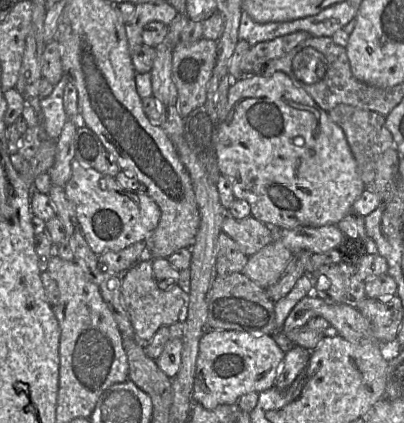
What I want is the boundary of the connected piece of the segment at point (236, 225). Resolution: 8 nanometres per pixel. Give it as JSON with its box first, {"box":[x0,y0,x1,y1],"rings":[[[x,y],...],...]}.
{"box":[222,214,276,256],"rings":[[[226,214],[222,232],[229,235],[247,256],[253,255],[276,238],[276,230],[253,216],[236,219]]]}

